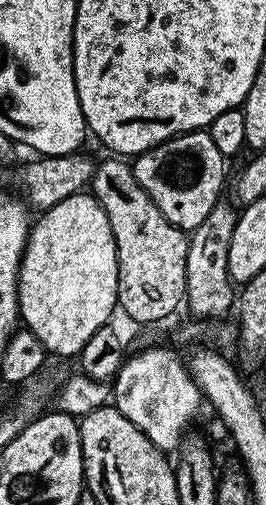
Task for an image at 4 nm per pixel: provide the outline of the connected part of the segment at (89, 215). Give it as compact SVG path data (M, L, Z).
M87 191L63 198L57 205L41 211L28 233L28 244L20 263L18 298L23 327L31 330L42 342L45 353L79 357L82 346L90 342L94 330L105 327L118 308L118 258L114 234L106 218L106 210Z

